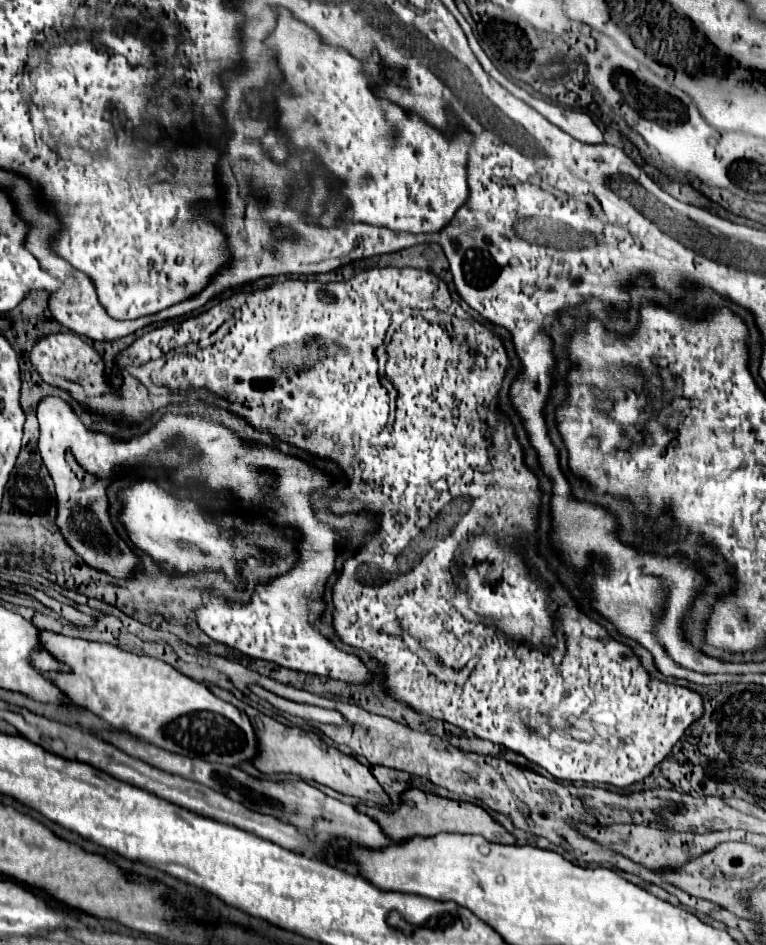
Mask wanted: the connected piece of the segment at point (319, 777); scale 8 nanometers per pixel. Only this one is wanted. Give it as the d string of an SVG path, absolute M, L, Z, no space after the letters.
M208 686L208 688L216 696L220 696L224 702L234 704L236 708L242 706L242 710L248 714L248 718L256 730L256 736L260 738L260 758L256 758L254 766L262 774L294 774L302 780L314 780L318 784L330 786L332 790L336 790L340 794L354 796L358 800L376 800L382 806L390 806L390 796L382 790L382 786L372 776L372 772L364 764L360 764L356 758L346 756L332 746L326 746L316 732L294 728L294 726L284 726L284 724L276 722L274 718L262 714L260 710L256 710L248 704L240 704L240 700L232 692L222 690L218 686Z

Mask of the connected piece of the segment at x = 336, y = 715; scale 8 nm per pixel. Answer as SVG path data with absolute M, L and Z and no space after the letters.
M250 686L250 690L252 690L254 694L258 694L260 698L268 700L268 702L270 702L272 706L276 706L278 710L290 712L290 714L294 714L294 716L302 716L302 718L306 718L306 720L316 720L316 722L334 724L334 726L346 726L346 724L350 724L350 722L348 722L340 712L336 712L336 710L324 710L324 708L318 708L318 706L300 704L300 702L296 704L296 702L284 700L284 698L276 696L276 694L272 694L272 692L260 688L260 686Z

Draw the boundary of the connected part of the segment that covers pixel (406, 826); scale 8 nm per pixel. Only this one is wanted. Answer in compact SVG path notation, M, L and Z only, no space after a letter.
M420 790L404 792L402 806L390 814L382 812L380 808L368 808L368 806L358 806L358 810L368 814L370 818L374 818L376 822L380 822L380 828L384 830L384 834L388 834L388 838L392 838L394 842L406 842L414 836L430 838L430 836L436 836L442 832L450 832L450 834L480 834L488 842L516 844L516 838L510 832L506 832L506 828L502 824L498 824L484 808L470 804L470 802L446 800L446 798L440 798L436 794L426 794Z

